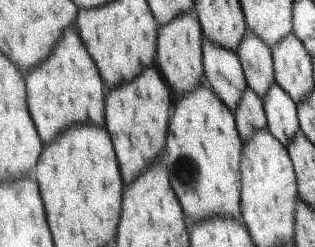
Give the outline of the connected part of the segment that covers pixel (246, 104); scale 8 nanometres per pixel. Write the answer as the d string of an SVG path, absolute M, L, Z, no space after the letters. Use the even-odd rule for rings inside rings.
M246 83L244 93L231 109L235 115L236 130L242 140L253 139L257 131L267 131L268 121L264 115L263 100L256 91L251 91Z

